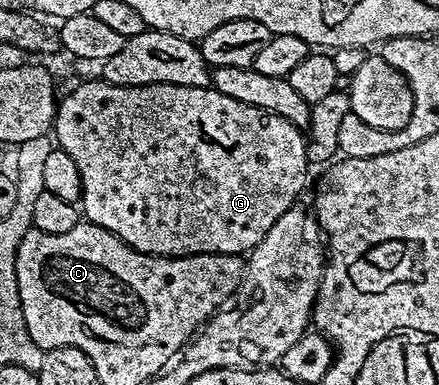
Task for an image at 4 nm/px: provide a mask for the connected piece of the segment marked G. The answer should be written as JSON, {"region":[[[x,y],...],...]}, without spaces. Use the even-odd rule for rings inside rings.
{"region":[[[102,79],[96,81],[87,81],[76,84],[76,87],[71,92],[68,92],[62,100],[58,102],[55,110],[55,123],[53,126],[53,137],[57,142],[58,148],[65,151],[65,155],[69,155],[69,159],[73,159],[73,163],[77,165],[77,171],[81,175],[81,213],[90,224],[101,227],[105,231],[109,231],[113,235],[117,235],[117,239],[124,241],[128,247],[135,249],[138,253],[151,253],[154,257],[191,257],[195,253],[233,253],[236,255],[246,254],[254,245],[261,243],[261,239],[265,239],[265,235],[269,231],[269,227],[273,227],[273,223],[277,223],[277,219],[281,219],[281,215],[285,215],[285,211],[296,208],[299,197],[299,192],[303,189],[303,184],[307,181],[307,168],[309,162],[307,159],[307,142],[305,133],[302,128],[298,129],[293,122],[290,121],[290,116],[273,113],[269,109],[262,109],[260,105],[250,105],[244,101],[233,99],[229,95],[221,95],[217,90],[210,87],[202,89],[201,87],[181,87],[180,85],[142,85],[141,87],[121,87],[114,85]]]}

